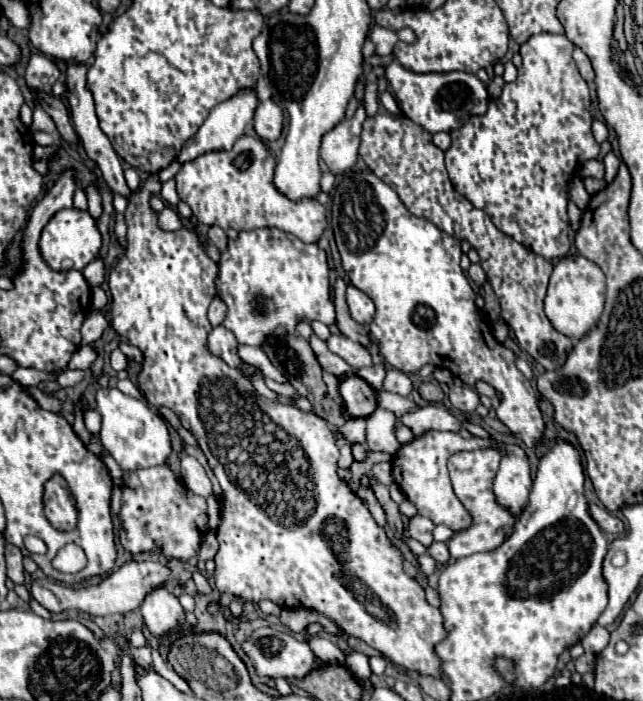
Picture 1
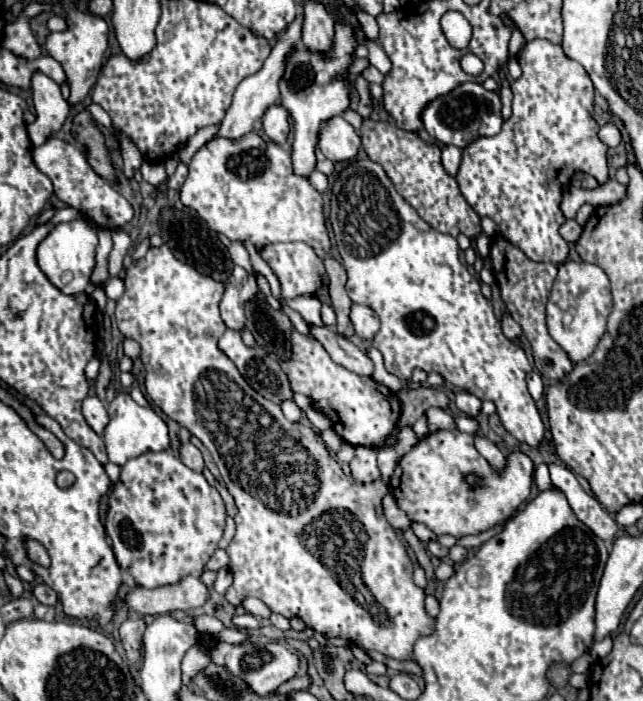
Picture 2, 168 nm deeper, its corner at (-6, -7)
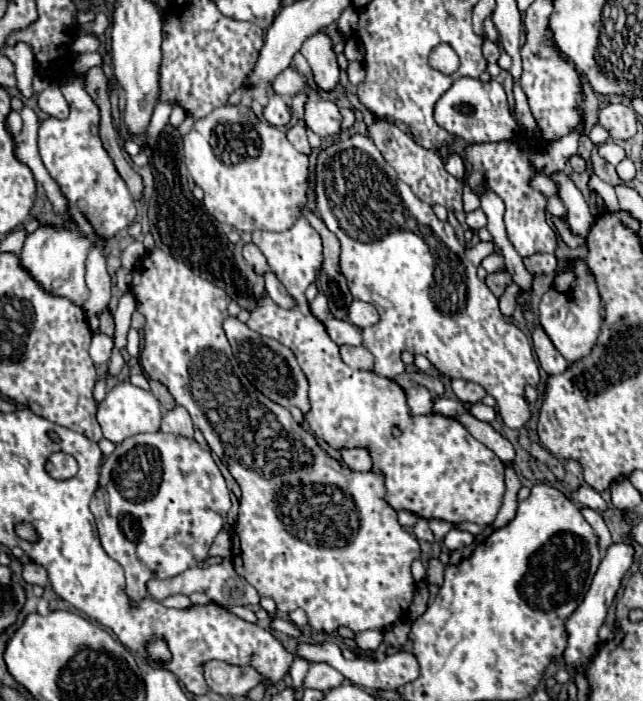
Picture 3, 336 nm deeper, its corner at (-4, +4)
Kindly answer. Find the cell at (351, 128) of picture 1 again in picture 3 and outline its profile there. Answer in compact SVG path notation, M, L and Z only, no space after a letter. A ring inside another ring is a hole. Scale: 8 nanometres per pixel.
M318 99L304 105L306 125L320 137L332 137L342 131L342 115L334 101Z

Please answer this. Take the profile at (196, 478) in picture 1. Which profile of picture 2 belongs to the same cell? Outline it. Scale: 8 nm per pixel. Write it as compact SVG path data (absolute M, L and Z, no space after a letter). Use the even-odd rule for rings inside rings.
M184 438L182 444L180 444L180 460L182 460L188 468L192 468L192 470L196 470L196 472L202 472L202 470L204 470L202 454L200 454L200 450L198 450L188 438Z

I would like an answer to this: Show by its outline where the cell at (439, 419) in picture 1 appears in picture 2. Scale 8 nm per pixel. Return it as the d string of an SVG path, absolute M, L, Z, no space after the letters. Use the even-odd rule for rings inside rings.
M470 416L456 418L456 426L460 432L466 432L466 434L476 434L480 430L480 422L476 418L470 418Z

